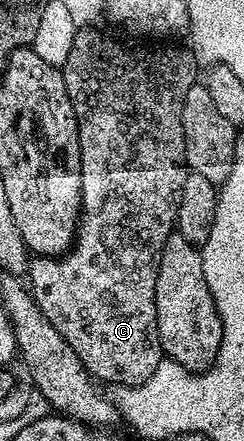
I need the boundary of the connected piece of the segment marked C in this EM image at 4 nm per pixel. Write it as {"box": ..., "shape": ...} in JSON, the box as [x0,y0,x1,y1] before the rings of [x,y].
{"box":[25,27,200,387],"shape":[[[79,27],[75,30],[73,47],[69,51],[69,59],[61,67],[65,87],[69,91],[69,99],[73,103],[75,118],[79,120],[79,146],[81,147],[81,199],[83,211],[79,214],[79,227],[75,230],[75,244],[60,257],[30,258],[25,274],[29,288],[37,307],[41,307],[41,315],[53,323],[53,327],[73,347],[77,359],[86,367],[96,382],[114,387],[117,385],[140,385],[157,371],[157,363],[165,360],[165,354],[157,335],[157,303],[155,302],[155,280],[159,274],[159,250],[173,235],[175,220],[181,203],[181,187],[187,174],[187,156],[185,155],[185,131],[183,130],[183,104],[185,95],[196,84],[200,62],[190,48],[178,49],[175,43],[147,43],[151,45],[126,45],[115,37],[95,29],[99,27]]]}

